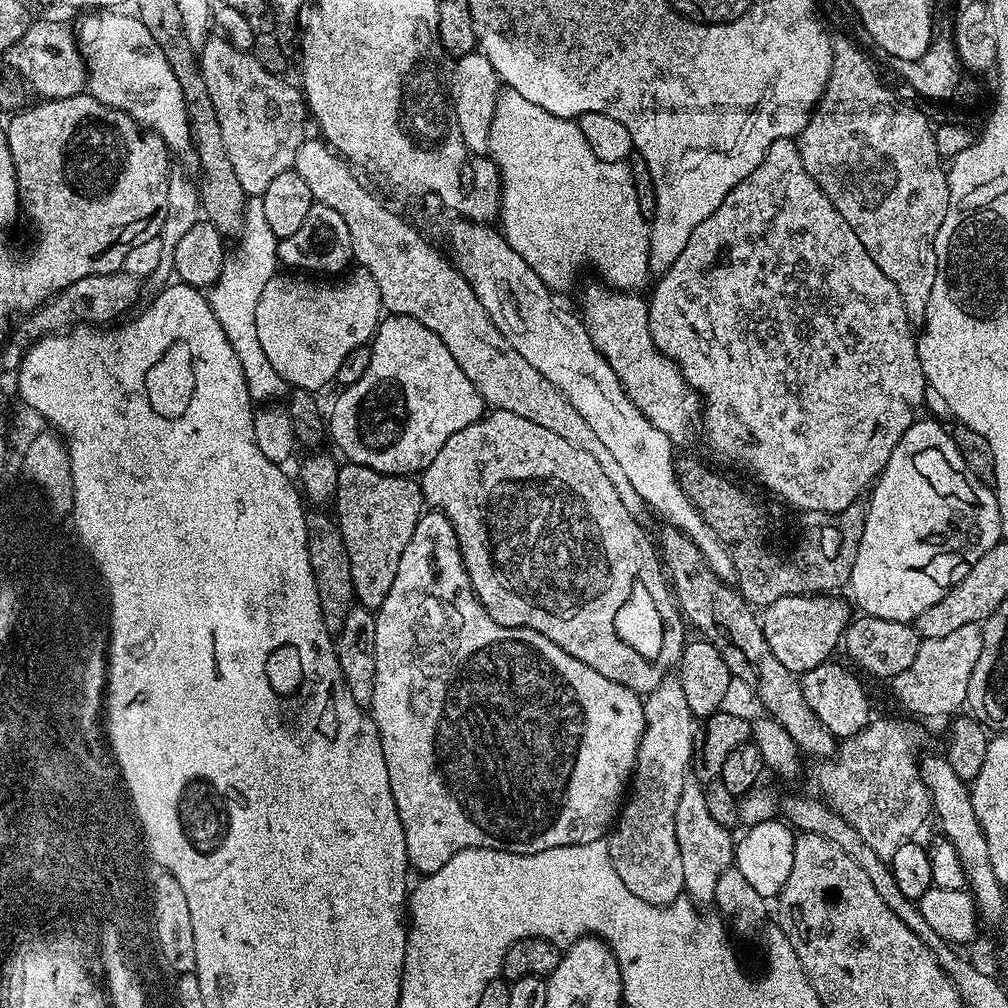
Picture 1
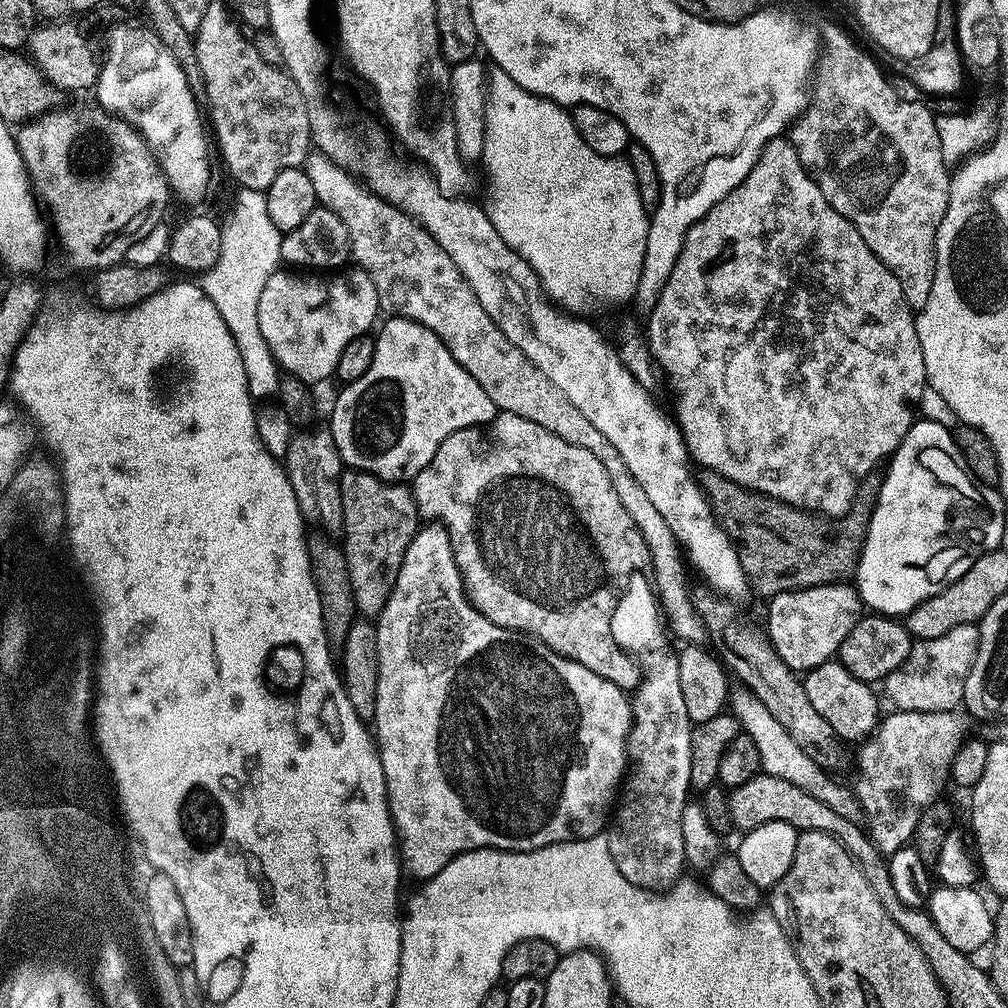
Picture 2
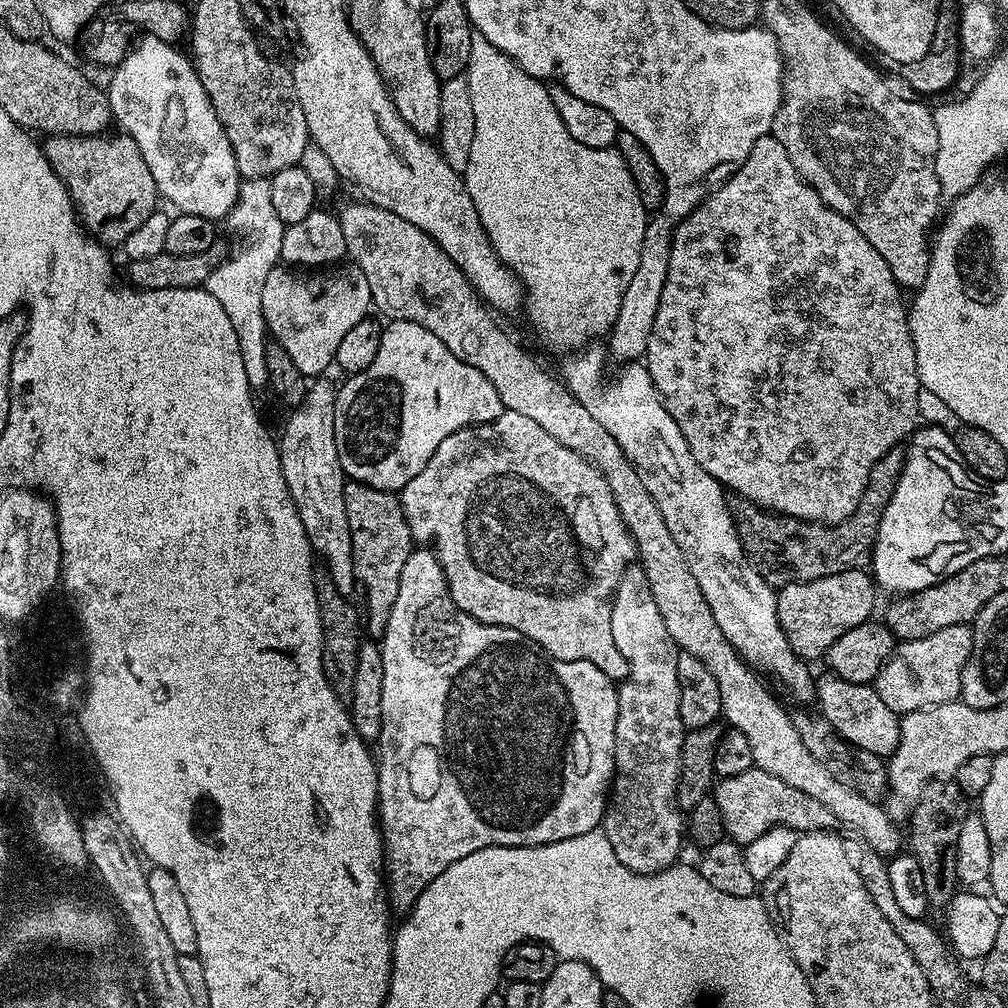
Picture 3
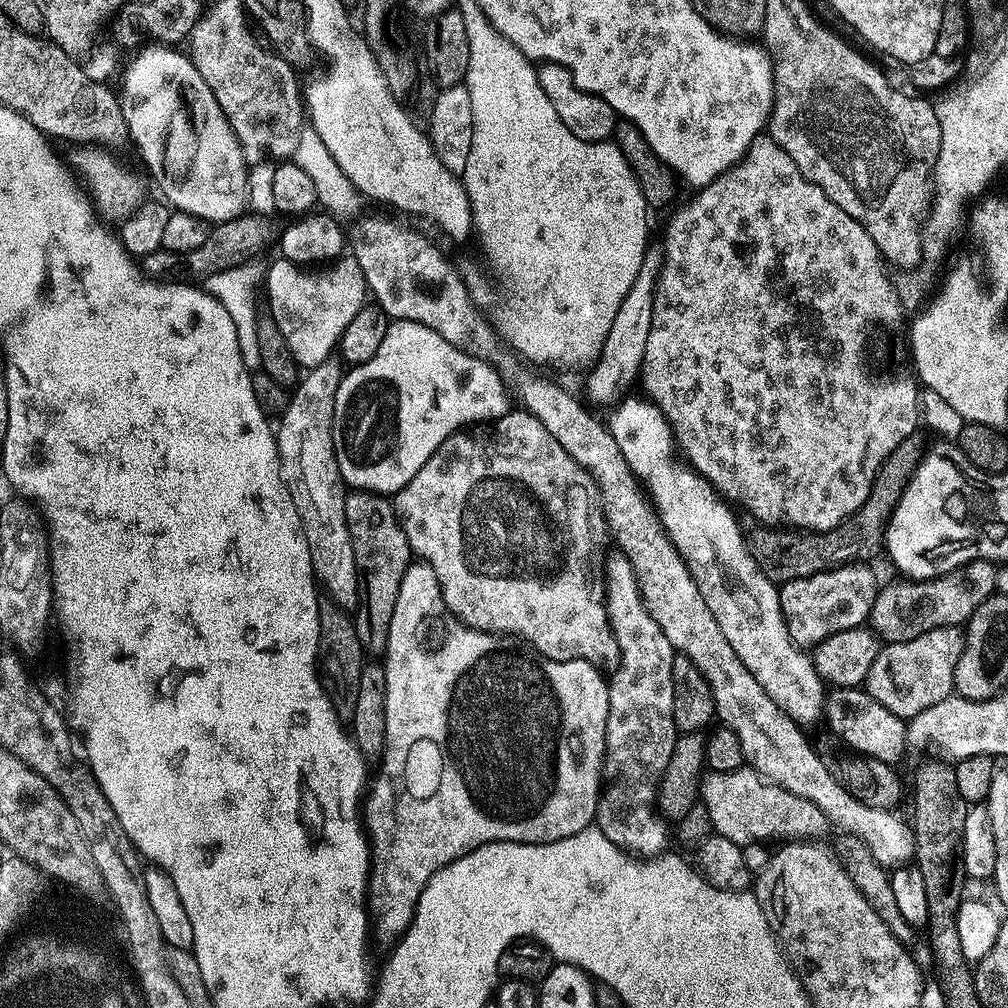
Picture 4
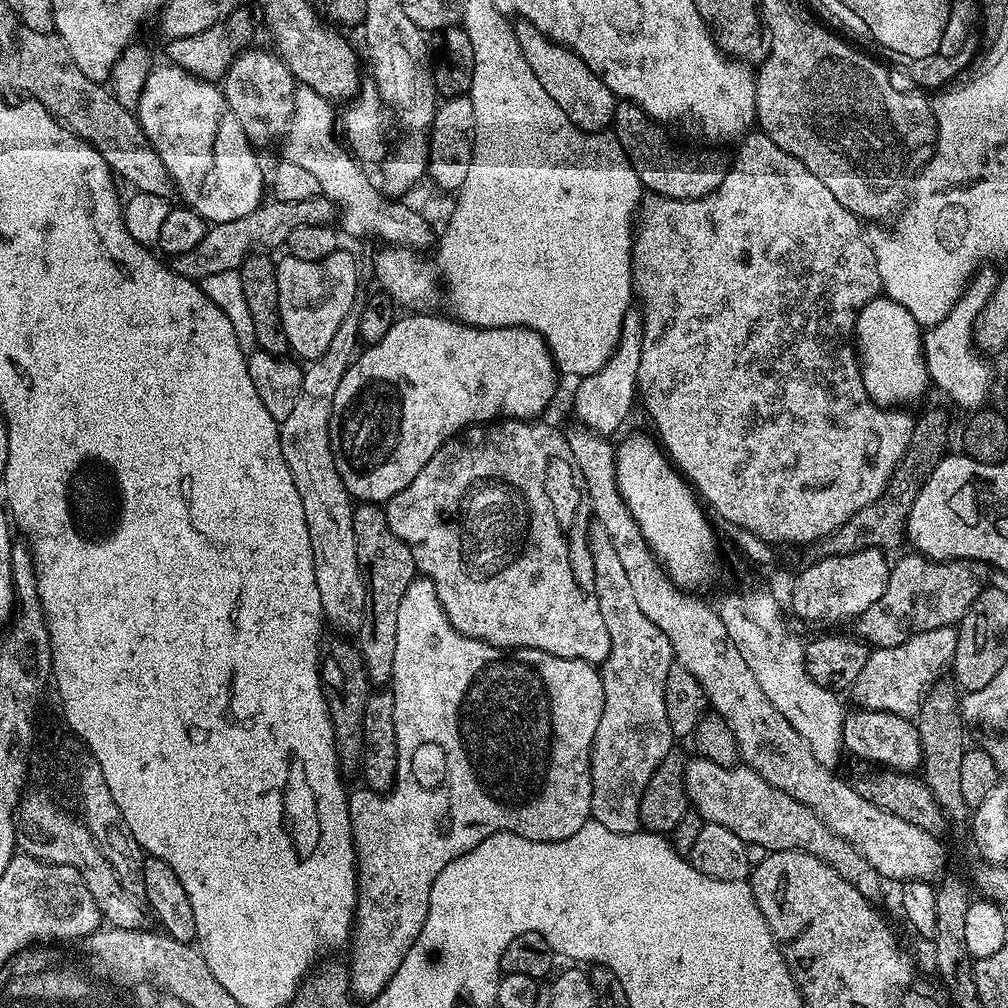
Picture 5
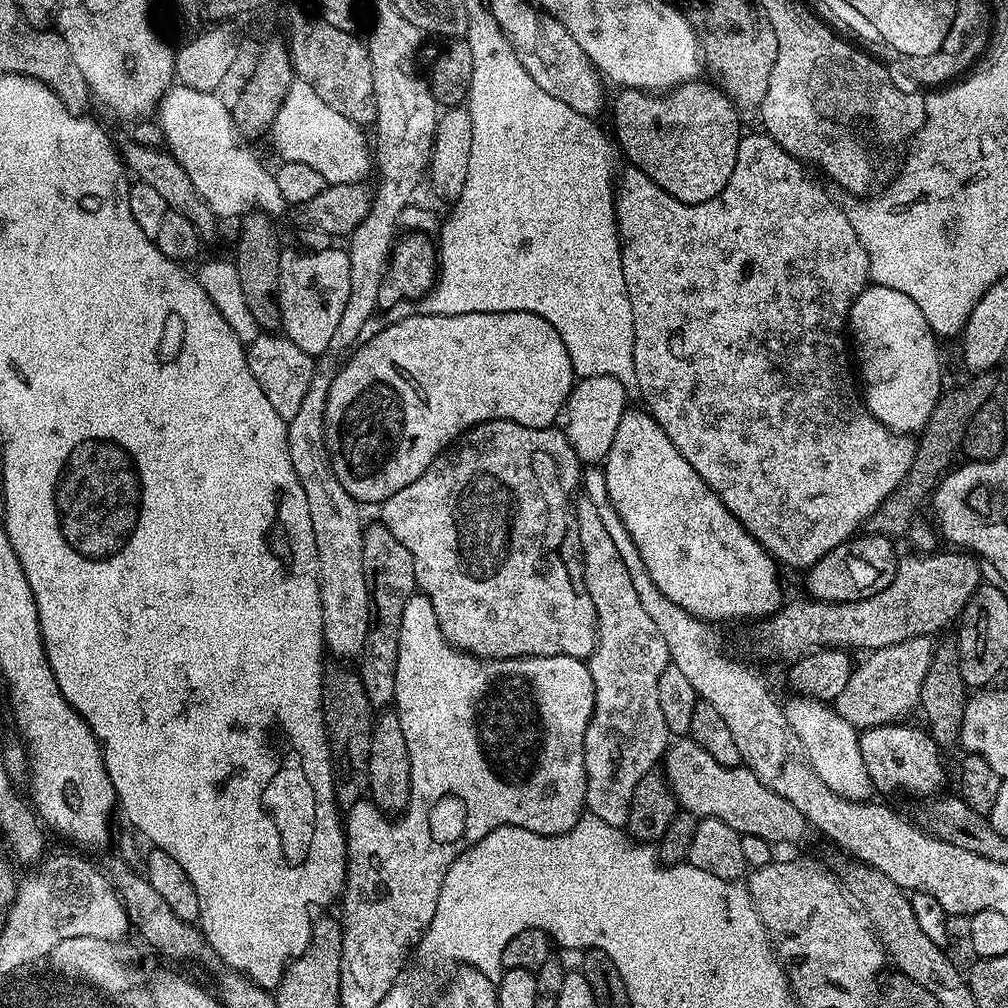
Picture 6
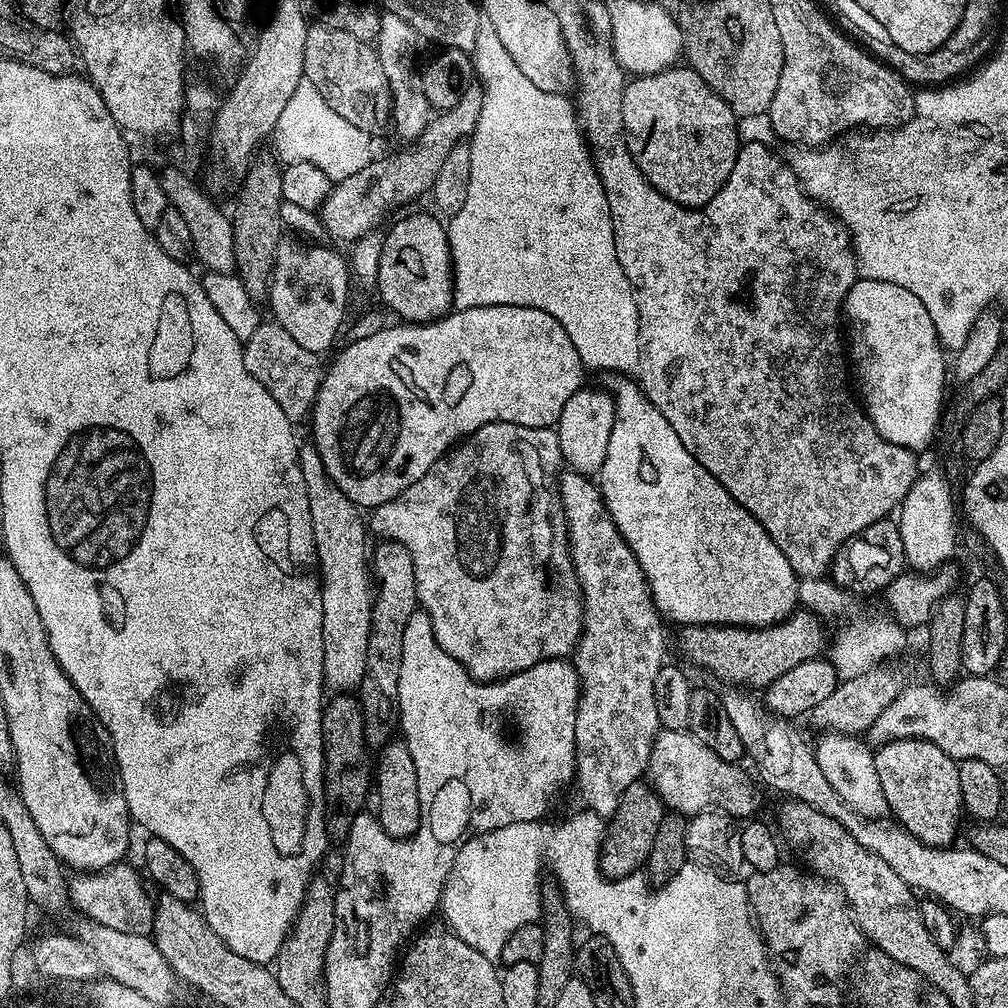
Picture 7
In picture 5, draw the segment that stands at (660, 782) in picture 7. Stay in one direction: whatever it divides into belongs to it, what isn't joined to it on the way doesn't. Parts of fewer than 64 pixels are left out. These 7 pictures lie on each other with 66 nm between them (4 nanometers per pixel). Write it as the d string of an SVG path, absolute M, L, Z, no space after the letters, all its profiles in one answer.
M697 755L689 759L684 766L684 781L689 805L699 812L701 818L709 824L726 826L733 834L738 834L745 844L762 846L767 852L809 852L814 858L826 862L830 870L834 870L862 894L862 898L873 902L884 892L885 881L870 866L846 838L834 834L810 806L802 806L798 798L790 798L786 790L778 790L766 782L766 778L758 775L753 768L737 766L727 768L718 766L718 762L710 762Z

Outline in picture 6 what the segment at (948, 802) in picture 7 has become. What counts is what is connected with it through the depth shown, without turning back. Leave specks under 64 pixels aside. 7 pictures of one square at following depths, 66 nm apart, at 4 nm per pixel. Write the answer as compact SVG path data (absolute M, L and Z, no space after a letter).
M908 722L879 724L859 733L862 762L866 762L872 787L884 792L909 792L919 798L935 797L944 784L944 760L938 752L939 745L923 727L904 723Z

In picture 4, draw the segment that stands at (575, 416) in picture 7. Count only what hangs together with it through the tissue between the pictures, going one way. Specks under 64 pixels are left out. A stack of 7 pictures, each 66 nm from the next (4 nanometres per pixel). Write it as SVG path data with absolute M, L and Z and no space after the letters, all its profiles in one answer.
M649 247L648 253L642 258L642 270L638 270L638 278L634 278L634 286L630 286L626 298L622 298L622 306L618 306L618 314L610 326L610 334L606 334L600 356L587 373L589 401L592 399L596 404L616 406L629 395L628 387L637 383L642 358L646 354L646 337L650 334L650 322L654 314L656 279L660 276L662 263L661 249Z

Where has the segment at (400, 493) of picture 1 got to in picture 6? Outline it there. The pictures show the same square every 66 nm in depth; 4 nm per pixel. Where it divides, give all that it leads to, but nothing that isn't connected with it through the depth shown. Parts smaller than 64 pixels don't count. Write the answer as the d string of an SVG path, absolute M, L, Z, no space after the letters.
M379 522L369 523L364 529L362 542L362 566L366 574L366 590L370 602L370 622L366 634L366 646L358 657L358 671L362 678L362 686L366 690L366 698L370 698L373 709L384 710L395 701L396 679L398 678L398 638L402 630L402 610L406 610L406 602L417 595L416 575L414 574L414 558L390 530Z

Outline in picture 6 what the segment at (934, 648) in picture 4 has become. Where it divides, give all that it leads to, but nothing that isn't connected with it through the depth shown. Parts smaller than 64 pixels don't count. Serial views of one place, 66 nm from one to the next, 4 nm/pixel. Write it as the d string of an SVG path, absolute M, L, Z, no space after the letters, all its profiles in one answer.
M927 636L910 638L894 646L878 648L867 653L864 661L857 663L850 674L850 682L834 702L836 713L856 729L873 728L879 724L899 721L908 712L908 707L919 705L922 682L930 669L934 644Z

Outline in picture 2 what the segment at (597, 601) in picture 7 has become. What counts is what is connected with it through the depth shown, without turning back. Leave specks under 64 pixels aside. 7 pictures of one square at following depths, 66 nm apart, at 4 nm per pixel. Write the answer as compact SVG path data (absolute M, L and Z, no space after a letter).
M643 571L632 575L624 593L618 598L610 630L614 634L614 642L618 642L618 646L622 646L622 650L626 650L640 664L642 675L639 686L630 696L632 728L626 741L626 775L618 792L618 803L606 828L608 849L626 882L649 890L667 890L681 879L683 872L680 871L686 865L682 810L690 802L690 734L694 725L686 714L686 702L682 699L682 686L678 682L678 652L668 645L670 636L666 631L660 602L656 599L656 589Z

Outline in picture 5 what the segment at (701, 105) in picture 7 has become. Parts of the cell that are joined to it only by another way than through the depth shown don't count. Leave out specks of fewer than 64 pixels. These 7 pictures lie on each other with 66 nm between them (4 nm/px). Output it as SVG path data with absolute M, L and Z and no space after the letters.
M617 103L610 128L622 150L626 150L641 185L649 193L675 200L697 200L710 194L722 182L726 171L723 163L720 165L716 160L699 160L696 156L683 156L675 152L656 129L659 128L657 121L644 113L637 104Z

